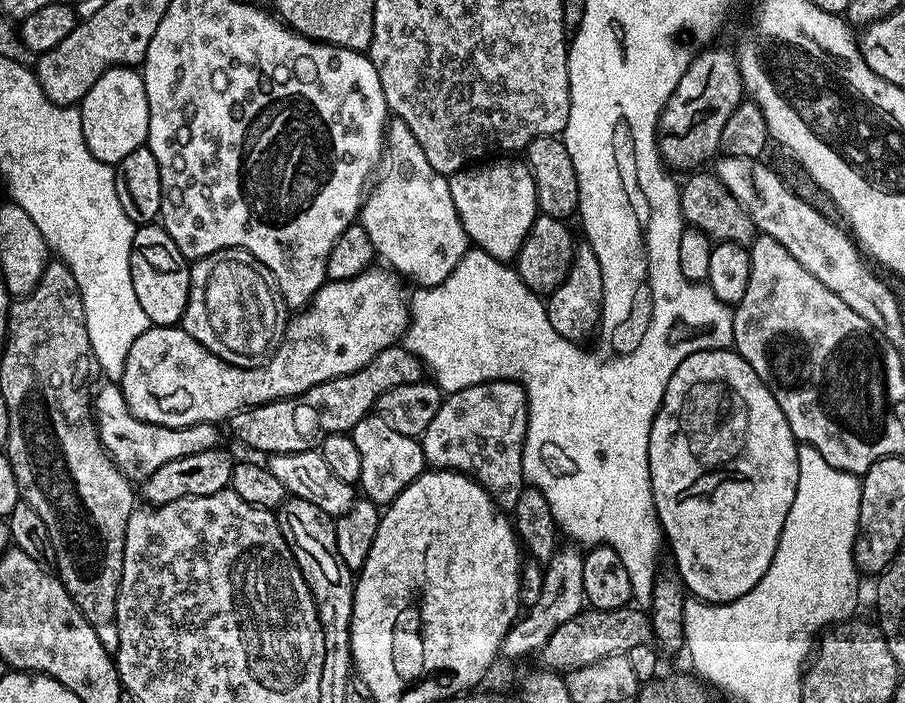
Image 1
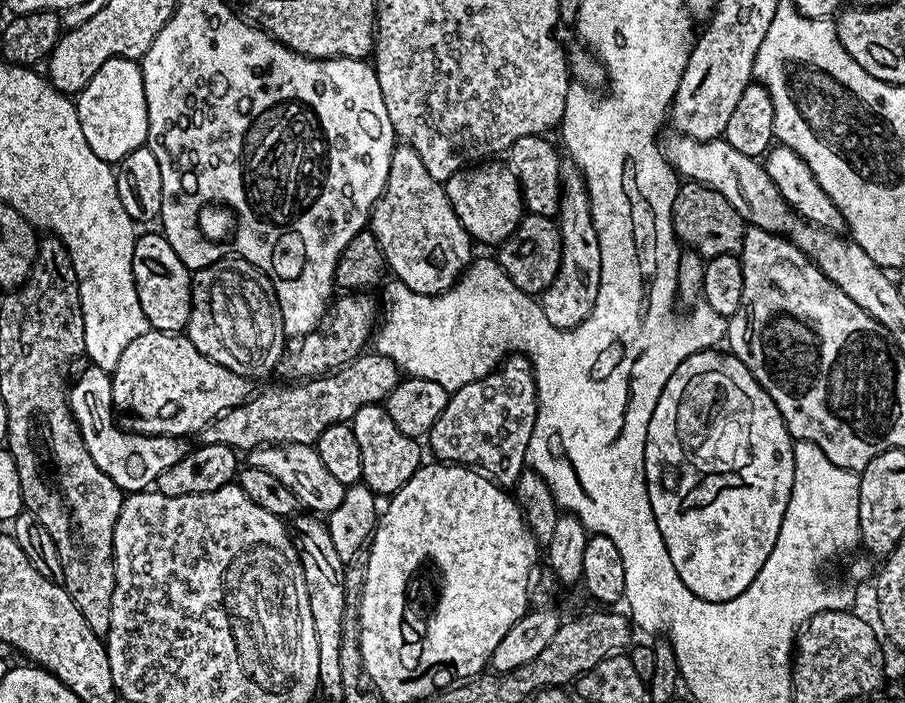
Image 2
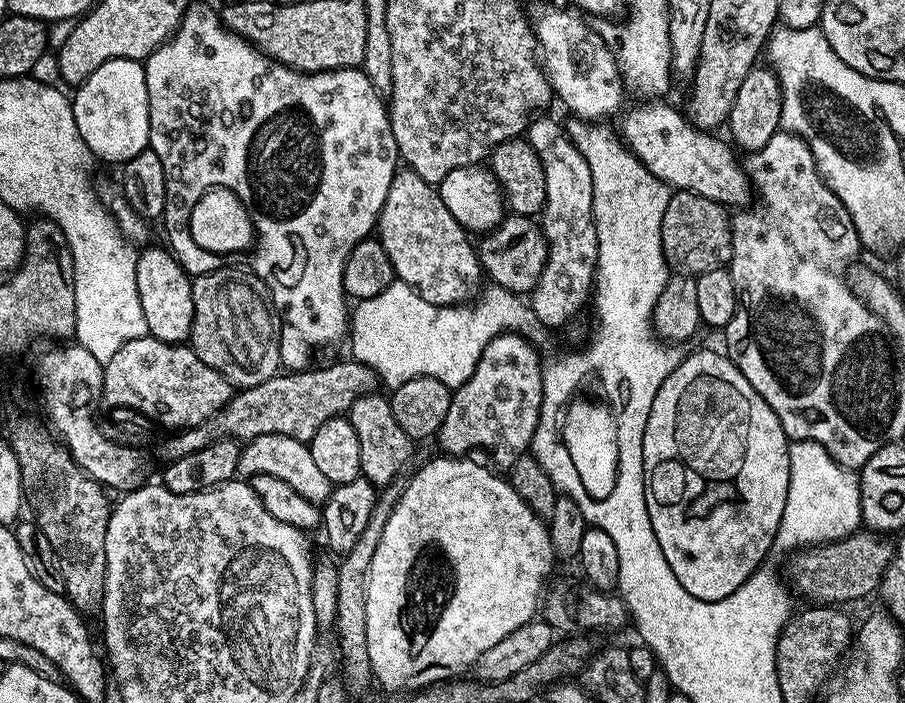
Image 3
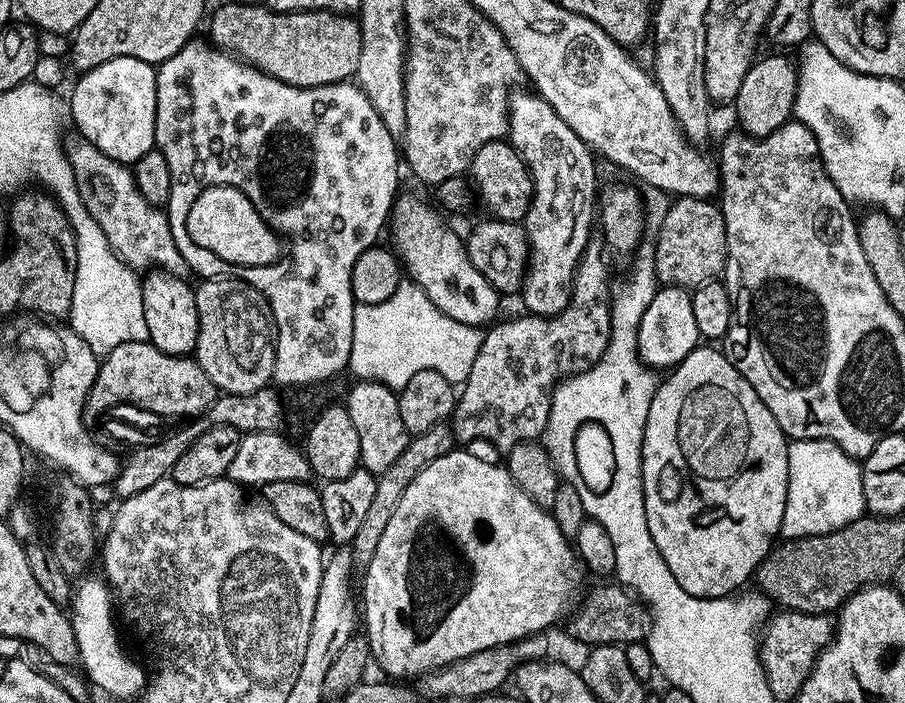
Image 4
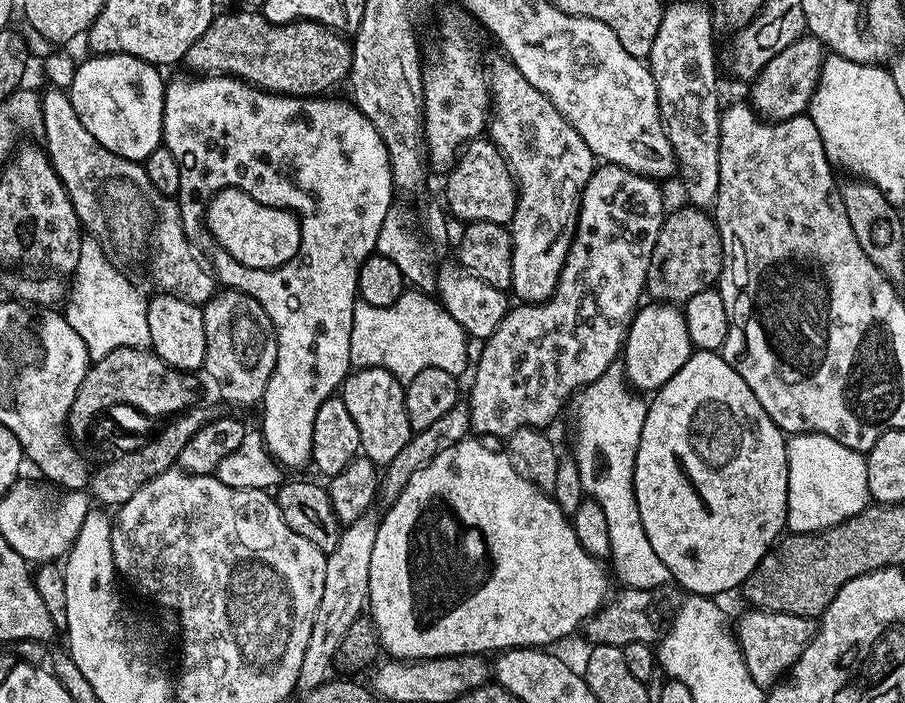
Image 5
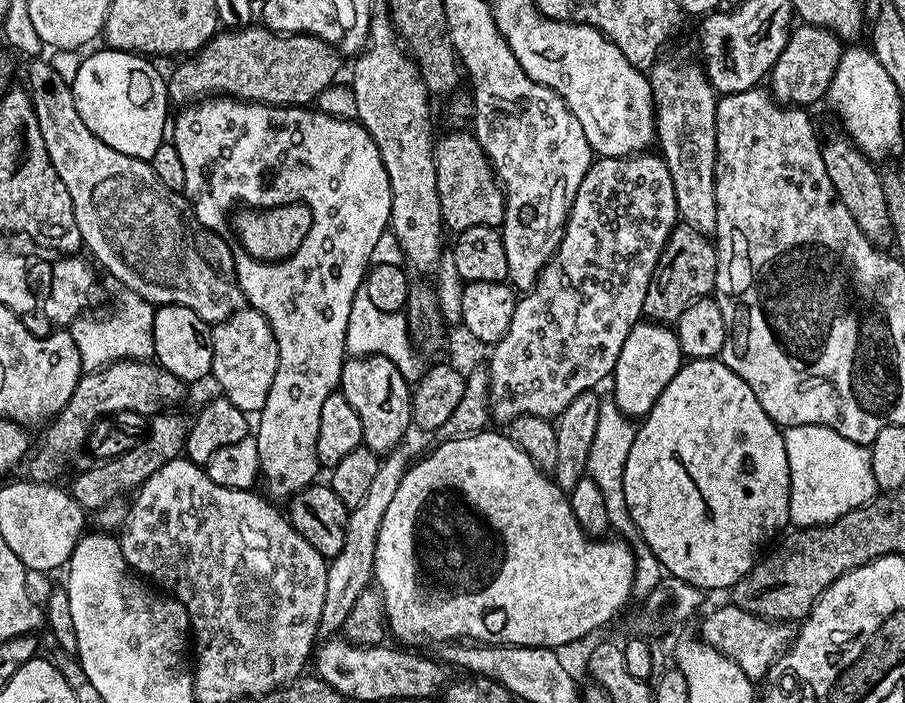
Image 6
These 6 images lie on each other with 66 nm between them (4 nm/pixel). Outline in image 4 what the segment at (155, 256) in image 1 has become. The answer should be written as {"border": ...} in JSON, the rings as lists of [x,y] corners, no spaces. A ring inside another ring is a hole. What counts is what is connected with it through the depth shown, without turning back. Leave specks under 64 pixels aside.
{"border":[[[152,270],[143,277],[140,286],[148,340],[155,348],[171,356],[192,356],[198,342],[196,293],[193,285],[186,281],[184,276],[175,276],[173,272]]]}

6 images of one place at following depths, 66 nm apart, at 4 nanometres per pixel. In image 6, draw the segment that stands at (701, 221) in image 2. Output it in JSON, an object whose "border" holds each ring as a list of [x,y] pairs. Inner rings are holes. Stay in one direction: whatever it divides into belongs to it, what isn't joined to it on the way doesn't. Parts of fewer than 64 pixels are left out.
{"border":[[[677,223],[660,255],[660,261],[652,278],[652,285],[646,290],[644,316],[653,322],[674,322],[696,300],[713,295],[716,286],[716,246],[705,233],[694,230],[694,226]]]}

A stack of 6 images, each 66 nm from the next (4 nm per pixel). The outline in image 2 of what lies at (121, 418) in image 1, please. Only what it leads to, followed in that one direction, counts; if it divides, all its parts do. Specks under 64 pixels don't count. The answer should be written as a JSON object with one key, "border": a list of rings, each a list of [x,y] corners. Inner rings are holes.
{"border":[[[88,366],[77,378],[76,385],[68,388],[68,407],[72,409],[90,458],[94,458],[94,466],[125,494],[151,489],[156,479],[170,470],[174,462],[182,462],[190,450],[189,441],[184,438],[153,436],[140,430],[123,432],[120,428],[100,428],[112,408],[112,377],[95,366]]]}

